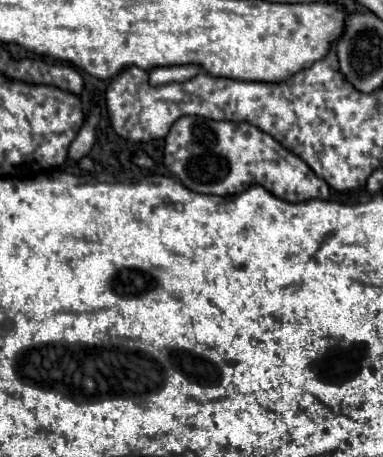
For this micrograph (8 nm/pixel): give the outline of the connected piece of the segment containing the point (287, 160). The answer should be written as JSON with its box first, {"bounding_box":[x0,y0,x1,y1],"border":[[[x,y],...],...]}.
{"bounding_box":[164,117,330,203],"border":[[[180,117],[164,139],[164,167],[196,193],[236,195],[250,185],[262,185],[272,195],[300,203],[308,199],[328,199],[330,187],[294,153],[250,123],[214,121],[204,117]]]}

